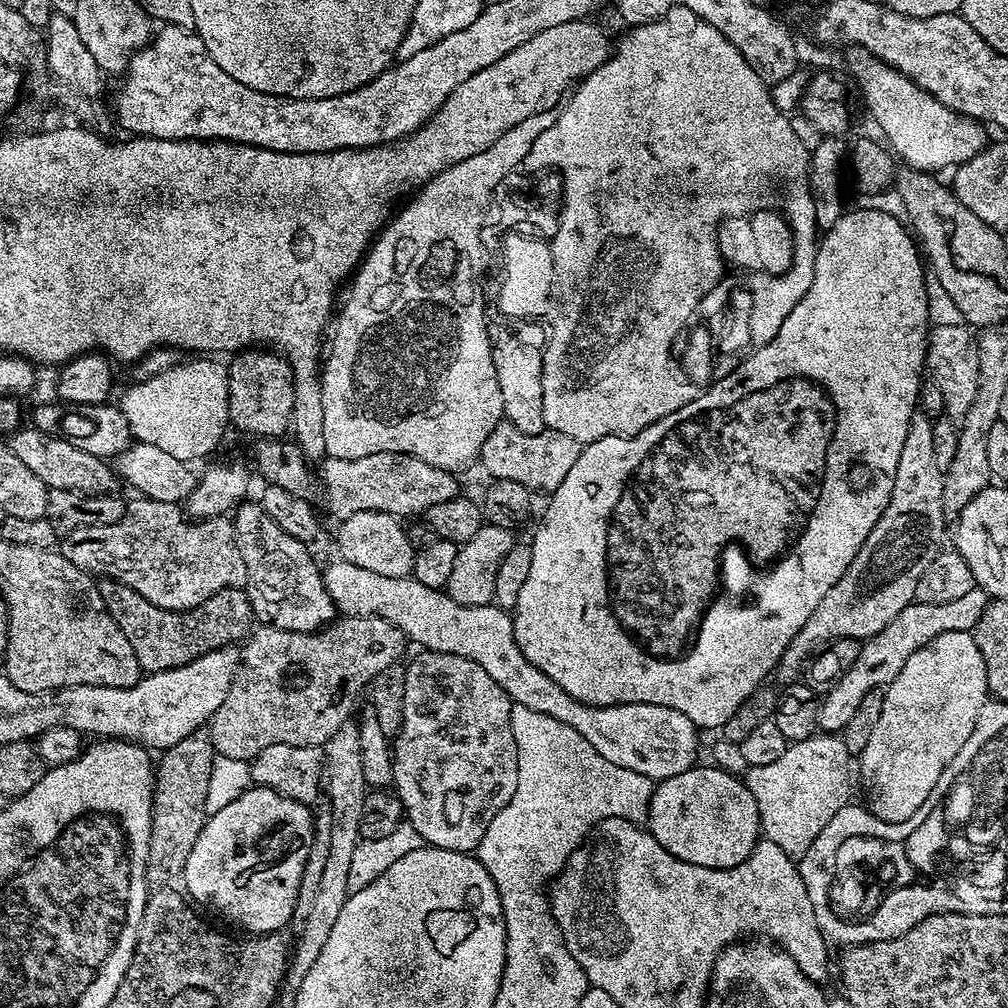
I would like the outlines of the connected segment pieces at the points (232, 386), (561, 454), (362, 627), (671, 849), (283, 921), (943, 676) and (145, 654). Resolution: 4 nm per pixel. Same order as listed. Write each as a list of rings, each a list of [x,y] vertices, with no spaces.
[[[259,352],[237,357],[229,367],[227,422],[228,428],[244,436],[279,437],[289,425],[289,382],[275,358]]]
[[[494,426],[486,434],[482,464],[489,468],[492,476],[515,478],[517,482],[526,482],[526,486],[536,494],[547,494],[558,486],[558,481],[566,470],[570,470],[570,462],[578,458],[582,441],[570,438],[562,430],[540,428],[534,434],[514,434],[509,428]]]
[[[341,615],[332,621],[331,624],[321,628],[319,631],[308,632],[291,632],[281,628],[271,626],[256,626],[251,629],[250,635],[243,641],[240,648],[240,662],[236,665],[236,673],[232,675],[232,685],[222,701],[222,706],[212,716],[210,723],[207,725],[206,732],[211,737],[212,747],[215,749],[215,755],[225,756],[226,758],[238,758],[239,760],[252,761],[266,746],[310,746],[311,748],[320,748],[327,744],[328,739],[342,727],[343,724],[349,723],[352,712],[352,703],[356,700],[356,695],[363,693],[369,687],[370,681],[386,666],[397,663],[401,659],[400,655],[404,652],[406,637],[398,626],[386,622],[386,618],[374,618],[373,616],[346,616]]]
[[[693,766],[682,774],[674,774],[674,778],[661,780],[653,787],[646,827],[667,852],[674,854],[674,858],[682,858],[682,862],[711,868],[738,866],[738,862],[746,862],[762,836],[758,802],[754,802],[754,794],[750,794],[739,775],[723,772],[715,766],[700,767]]]
[[[247,788],[241,796],[234,798],[234,802],[224,804],[222,810],[207,817],[186,860],[182,875],[183,891],[197,905],[205,904],[221,912],[238,927],[245,928],[245,933],[267,934],[284,930],[284,927],[292,924],[298,898],[298,882],[302,882],[302,866],[306,866],[306,854],[312,841],[313,819],[313,809],[307,804],[278,794],[272,788]]]
[[[947,632],[946,634],[938,634],[938,638],[934,638],[926,646],[922,646],[917,652],[910,654],[910,658],[906,658],[906,666],[902,666],[898,678],[894,678],[886,685],[883,694],[882,714],[878,714],[878,726],[874,726],[874,730],[870,734],[870,742],[866,742],[866,750],[858,753],[858,760],[860,760],[858,780],[859,783],[860,780],[864,783],[864,792],[868,795],[867,809],[876,815],[878,819],[882,819],[888,824],[898,824],[910,818],[918,806],[921,806],[922,802],[929,797],[934,782],[937,782],[942,775],[942,770],[945,770],[946,766],[949,765],[954,754],[958,754],[958,749],[966,742],[966,738],[970,738],[970,733],[974,731],[974,722],[978,722],[978,714],[982,710],[984,702],[989,699],[990,693],[986,682],[986,662],[982,662],[982,654],[978,650],[972,633]]]
[[[101,579],[98,587],[104,608],[110,618],[114,618],[118,630],[126,634],[126,642],[130,642],[130,650],[134,650],[134,658],[138,658],[145,673],[174,670],[186,666],[186,662],[194,662],[194,658],[202,658],[202,654],[235,645],[249,635],[254,624],[244,588],[218,590],[218,594],[206,598],[206,602],[198,606],[184,612],[171,612],[154,606],[154,602],[146,602],[142,594],[116,580]]]

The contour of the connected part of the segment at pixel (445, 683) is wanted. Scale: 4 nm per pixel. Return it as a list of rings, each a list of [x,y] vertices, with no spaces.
[[[427,650],[417,651],[417,656],[412,661],[407,661],[404,673],[406,674],[406,698],[404,699],[404,717],[400,733],[394,738],[394,747],[392,750],[392,765],[394,774],[392,775],[392,784],[396,797],[402,802],[404,815],[407,823],[418,830],[421,841],[425,845],[442,850],[454,850],[455,852],[475,853],[476,848],[482,842],[482,834],[486,834],[486,826],[490,826],[490,821],[494,819],[494,814],[514,798],[514,790],[518,790],[518,746],[514,746],[514,730],[510,730],[510,714],[512,713],[512,700],[478,666],[478,662],[470,662],[470,658],[462,658],[458,654],[442,654],[441,652],[430,652]]]

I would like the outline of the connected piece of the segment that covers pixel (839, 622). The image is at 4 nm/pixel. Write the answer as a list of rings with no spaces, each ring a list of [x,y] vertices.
[[[920,414],[912,415],[906,422],[902,450],[898,450],[898,466],[894,466],[894,490],[890,490],[890,502],[886,510],[882,510],[878,522],[874,522],[874,530],[870,530],[866,542],[862,542],[858,554],[854,554],[854,562],[846,566],[846,574],[842,574],[842,578],[838,578],[838,582],[834,582],[830,590],[826,590],[826,598],[818,602],[806,626],[802,626],[802,630],[798,630],[790,646],[786,646],[782,658],[776,663],[775,679],[784,680],[783,682],[795,681],[799,677],[796,675],[799,672],[801,675],[802,669],[817,650],[834,640],[869,640],[871,636],[878,634],[878,630],[894,622],[894,618],[898,618],[898,614],[902,614],[902,610],[906,610],[908,604],[913,603],[922,570],[930,566],[930,562],[937,552],[941,551],[943,545],[940,543],[944,540],[946,513],[940,493],[941,467],[942,462],[934,454],[934,445],[930,442],[930,426],[927,419]]]

